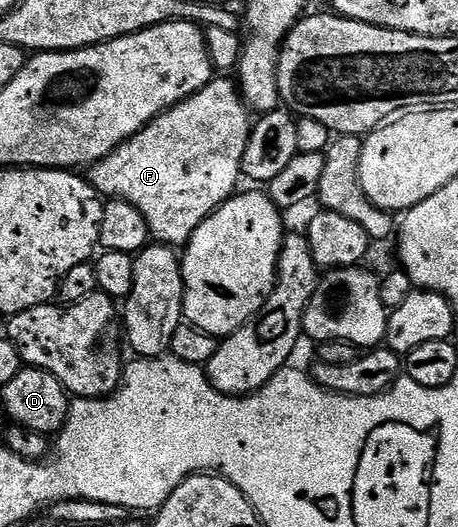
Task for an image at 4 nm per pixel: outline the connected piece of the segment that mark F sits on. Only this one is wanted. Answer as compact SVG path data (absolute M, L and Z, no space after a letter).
M215 78L196 94L147 122L135 136L108 154L108 158L91 164L88 169L90 185L103 197L117 198L136 206L136 210L144 214L150 235L157 243L185 246L190 243L195 230L225 200L235 195L251 127L252 112L246 107L237 83L230 78Z

